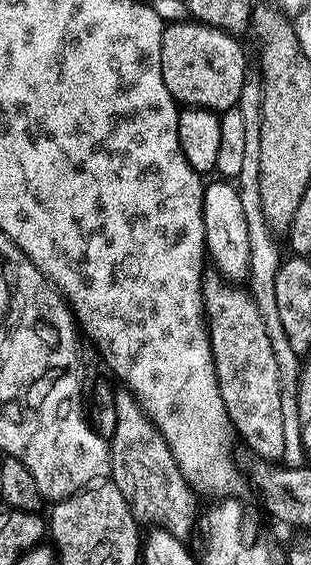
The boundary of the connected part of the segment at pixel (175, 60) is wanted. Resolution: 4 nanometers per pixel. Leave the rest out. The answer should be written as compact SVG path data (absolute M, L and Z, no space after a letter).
M194 20L164 25L161 36L161 76L165 80L165 88L169 88L176 103L183 106L200 106L216 112L236 109L239 98L245 93L246 86L243 85L247 82L247 58L239 47L239 41L238 37L228 34L226 30L205 26Z

